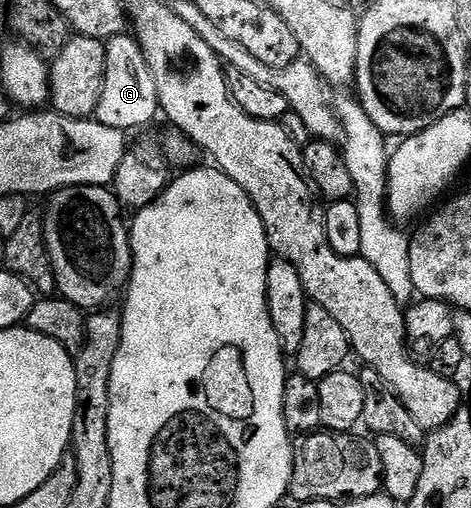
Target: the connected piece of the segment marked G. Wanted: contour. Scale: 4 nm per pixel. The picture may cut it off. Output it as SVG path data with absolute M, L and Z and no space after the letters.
M119 35L105 42L106 74L102 80L102 94L98 100L96 119L104 127L116 127L123 131L138 129L146 125L155 116L159 116L156 79L144 59L144 51L130 35Z

